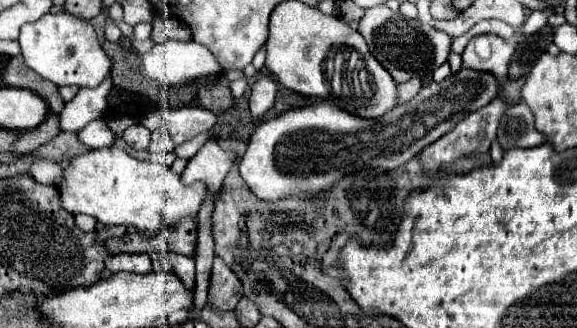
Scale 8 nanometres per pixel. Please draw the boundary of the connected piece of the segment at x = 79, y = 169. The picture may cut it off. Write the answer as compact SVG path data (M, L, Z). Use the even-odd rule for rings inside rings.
M116 145L90 149L70 157L62 167L62 179L56 187L60 203L70 213L92 215L108 227L134 225L138 231L148 231L152 235L160 233L166 219L180 221L182 217L196 217L208 193L204 183L198 181L184 185L180 175L176 175L170 167L134 159Z

